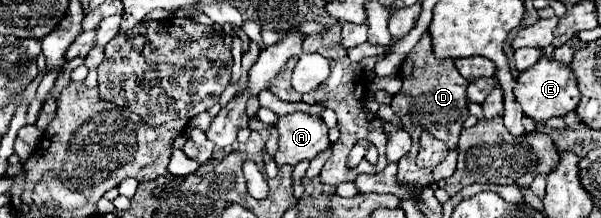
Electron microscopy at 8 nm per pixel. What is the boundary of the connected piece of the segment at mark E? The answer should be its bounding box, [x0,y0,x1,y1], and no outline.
[515,55,579,123]

